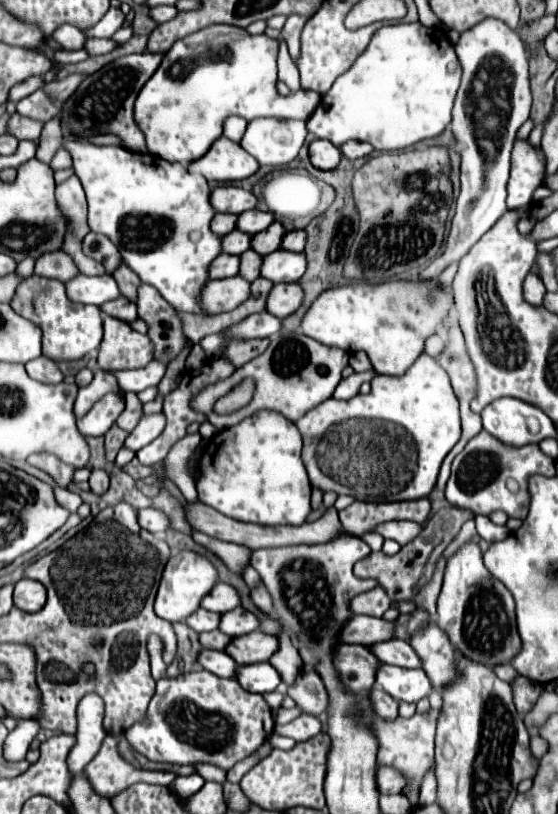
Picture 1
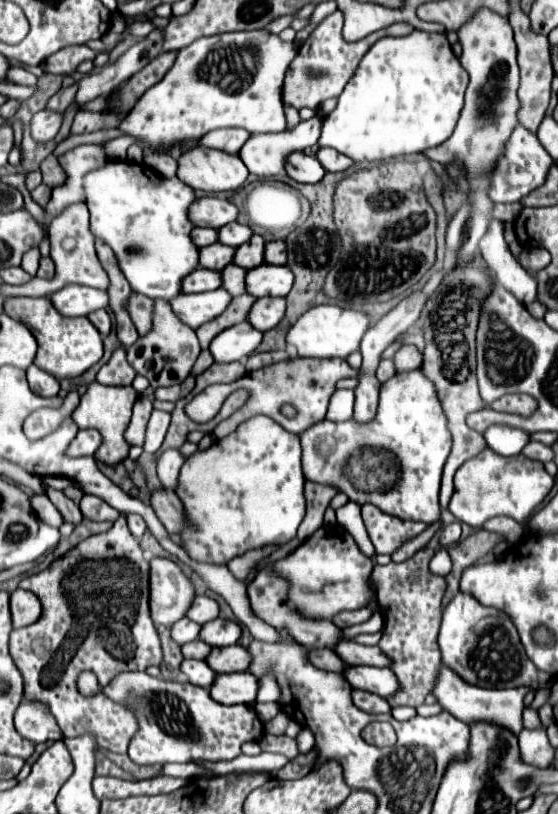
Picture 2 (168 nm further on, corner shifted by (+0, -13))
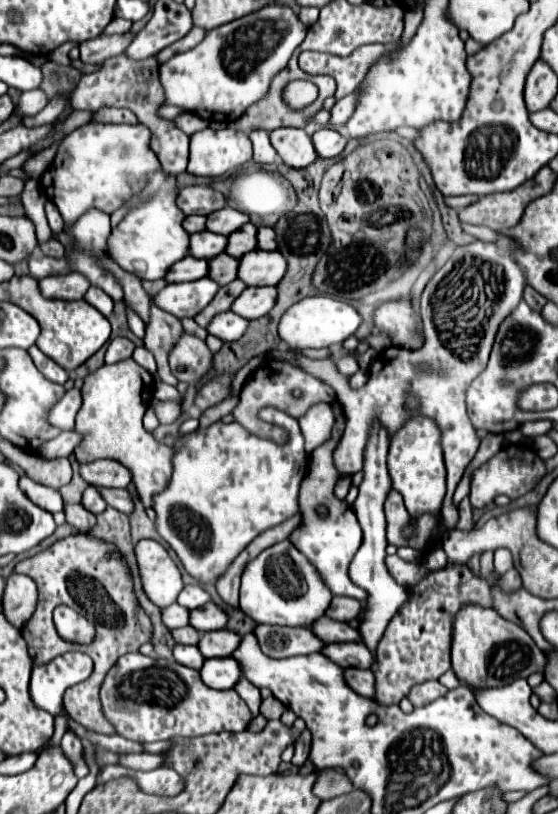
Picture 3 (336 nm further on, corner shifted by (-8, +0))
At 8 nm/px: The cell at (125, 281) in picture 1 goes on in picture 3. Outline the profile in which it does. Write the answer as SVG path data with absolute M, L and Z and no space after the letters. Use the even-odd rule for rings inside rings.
M150 303L150 321L146 325L144 345L156 357L156 363L158 363L156 375L160 377L160 381L164 381L168 385L178 383L168 367L168 351L176 343L180 333L182 333L180 319L162 311L156 303Z

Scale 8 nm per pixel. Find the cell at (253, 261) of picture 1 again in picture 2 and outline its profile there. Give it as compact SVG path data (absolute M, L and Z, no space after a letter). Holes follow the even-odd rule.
M228 264L226 268L222 268L220 276L222 276L222 288L230 292L230 296L240 296L246 292L244 290L246 270L244 268L238 268L236 264Z

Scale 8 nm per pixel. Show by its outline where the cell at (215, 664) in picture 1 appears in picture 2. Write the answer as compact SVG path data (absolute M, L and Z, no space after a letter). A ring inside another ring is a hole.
M182 660L180 670L186 674L190 684L210 688L214 682L214 670L204 660Z

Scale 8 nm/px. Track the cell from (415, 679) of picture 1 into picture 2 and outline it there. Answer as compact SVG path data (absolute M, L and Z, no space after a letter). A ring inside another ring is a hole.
M348 666L342 676L348 680L352 688L368 690L372 694L378 694L382 698L392 696L398 692L398 680L396 676L386 668L374 668L374 666Z

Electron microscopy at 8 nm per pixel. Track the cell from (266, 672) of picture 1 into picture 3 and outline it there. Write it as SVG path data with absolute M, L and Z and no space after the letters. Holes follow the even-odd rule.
M234 657L206 659L200 675L202 681L212 689L234 689L234 685L242 679L242 665L236 663Z

